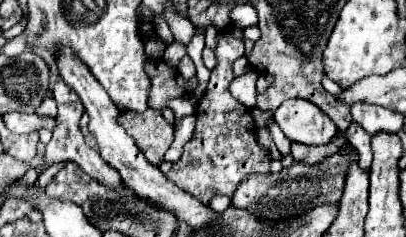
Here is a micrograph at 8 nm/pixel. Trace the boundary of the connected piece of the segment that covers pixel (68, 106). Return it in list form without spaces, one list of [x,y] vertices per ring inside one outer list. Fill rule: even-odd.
[[[59,79],[55,85],[53,85],[53,99],[57,101],[59,105],[59,115],[57,115],[57,129],[53,131],[53,139],[49,141],[47,145],[47,153],[45,153],[45,163],[47,165],[53,165],[53,163],[61,163],[61,161],[73,161],[77,163],[85,173],[93,175],[93,179],[97,179],[99,183],[105,183],[105,187],[113,189],[113,191],[123,191],[123,179],[121,175],[117,175],[117,171],[113,171],[113,167],[109,167],[109,163],[105,163],[101,159],[101,155],[97,151],[91,151],[91,147],[85,143],[81,131],[79,131],[79,119],[83,115],[83,105],[81,101],[77,99],[77,95]]]

